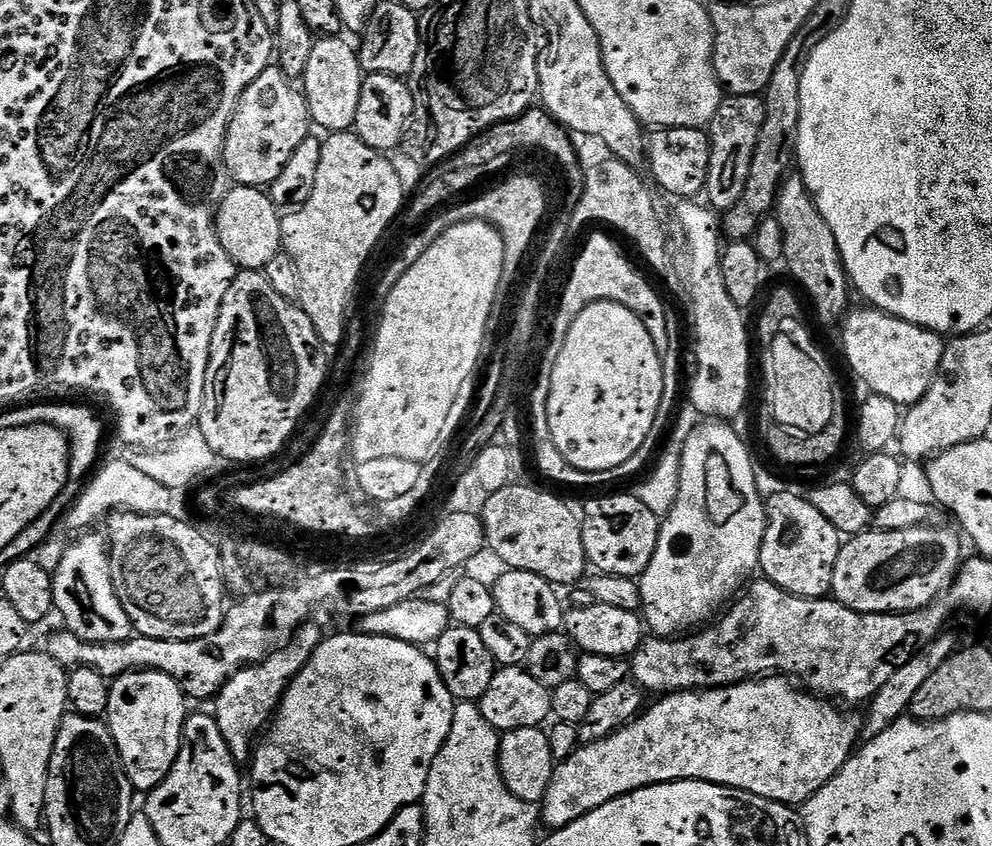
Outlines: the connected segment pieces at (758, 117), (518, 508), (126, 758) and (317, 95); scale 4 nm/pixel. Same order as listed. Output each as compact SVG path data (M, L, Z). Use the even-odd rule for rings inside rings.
M725 95L720 101L710 125L712 149L710 150L710 174L706 189L707 203L717 213L733 208L746 190L746 178L750 174L750 162L754 158L754 146L758 146L758 134L766 106L760 96Z
M510 482L502 490L487 493L482 511L484 521L484 543L487 551L493 552L504 563L505 569L517 568L523 572L533 572L557 586L576 586L585 579L584 571L589 571L586 546L582 542L582 520L560 496L552 492L543 492L540 488L531 488L528 484Z
M133 670L111 681L106 723L118 746L124 773L137 793L153 792L174 766L184 733L184 704L186 697L178 682L161 672Z
M342 36L319 37L312 48L308 66L302 77L302 91L307 98L307 106L311 112L313 123L322 128L324 132L344 132L351 131L355 127L358 101L361 97L361 82L364 77L364 71L360 66L359 53L342 39Z

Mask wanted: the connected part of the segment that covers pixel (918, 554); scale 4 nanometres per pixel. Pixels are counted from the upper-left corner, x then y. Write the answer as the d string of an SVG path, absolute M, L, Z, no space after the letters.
M921 526L893 532L869 530L851 537L841 547L838 562L834 562L831 595L855 612L917 612L926 607L951 585L962 563L961 537L956 537L948 528L932 527Z

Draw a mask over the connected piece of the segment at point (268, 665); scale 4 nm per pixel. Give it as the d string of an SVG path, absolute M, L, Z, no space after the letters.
M312 622L305 624L286 647L270 653L260 664L250 664L241 672L234 673L222 686L219 696L215 697L214 715L218 722L218 730L222 730L222 738L226 738L226 746L237 762L251 761L254 755L254 741L273 719L288 684L303 670L313 650L319 646L322 632L314 625Z

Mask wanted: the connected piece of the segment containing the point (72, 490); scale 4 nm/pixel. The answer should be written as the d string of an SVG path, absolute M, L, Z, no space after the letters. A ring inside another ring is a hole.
M32 402L27 406L16 406L8 410L8 428L17 428L18 426L26 426L27 424L53 424L55 428L63 428L68 437L68 483L64 485L64 489L60 492L58 501L61 509L67 510L76 503L84 490L85 481L93 475L94 469L97 467L98 461L101 459L100 447L104 444L104 424L96 417L96 412L92 408L83 408L82 405L76 404L36 404L40 402Z

